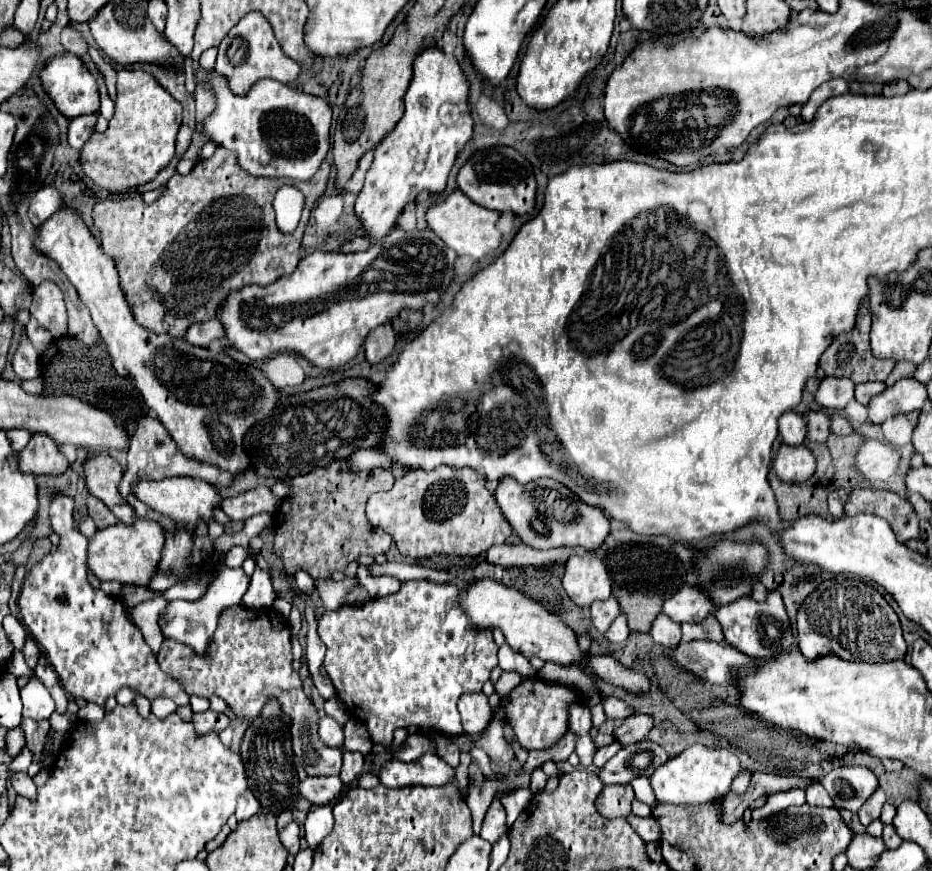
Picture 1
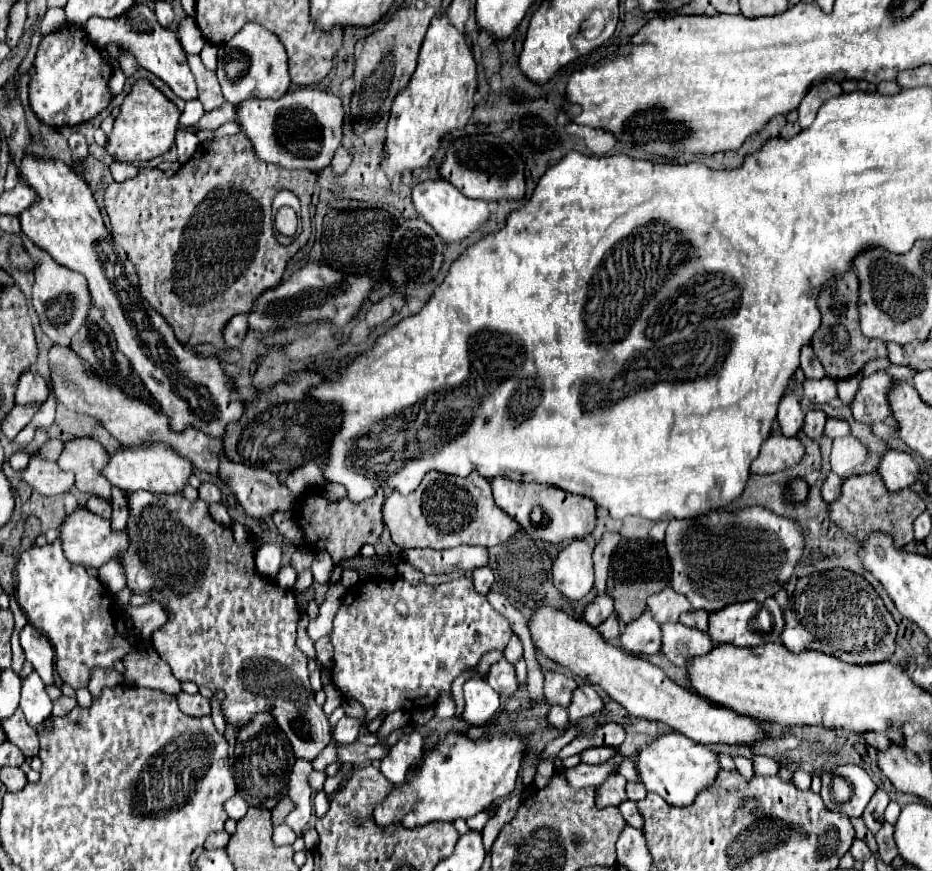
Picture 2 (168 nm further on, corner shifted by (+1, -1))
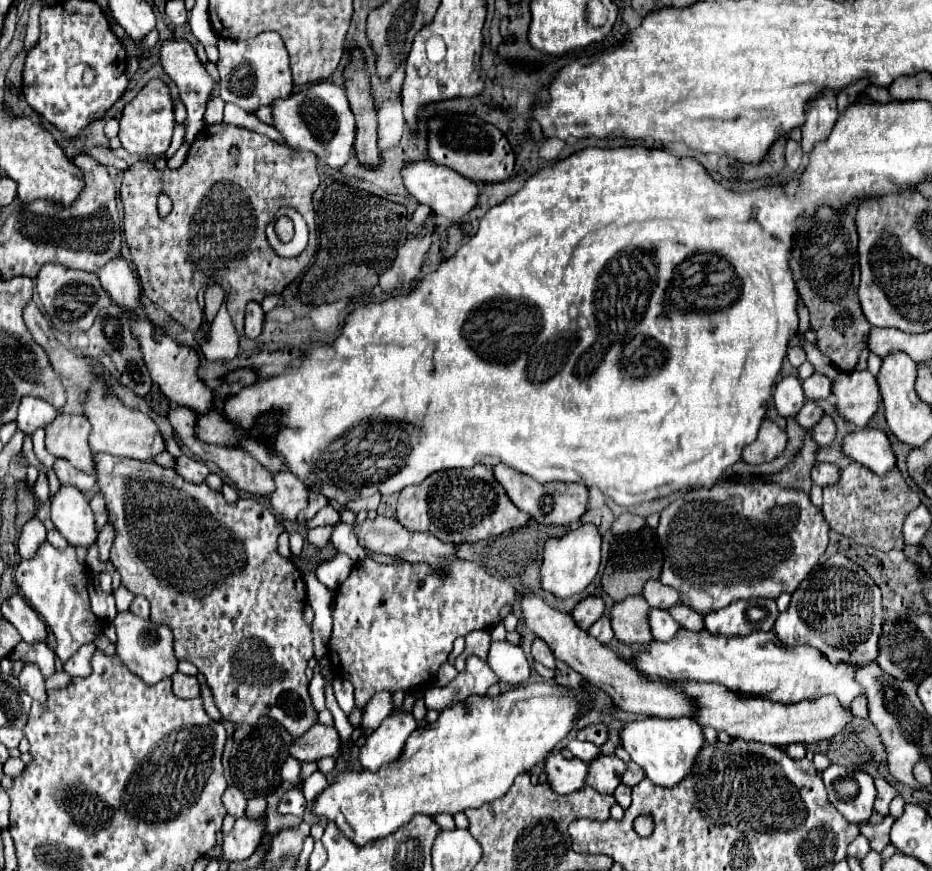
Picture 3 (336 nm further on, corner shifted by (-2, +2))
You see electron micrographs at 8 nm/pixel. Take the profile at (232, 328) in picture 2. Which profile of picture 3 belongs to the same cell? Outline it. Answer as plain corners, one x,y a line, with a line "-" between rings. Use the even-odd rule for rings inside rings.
251,301
245,311
245,335
249,339
255,339
263,331
263,321
265,321
265,311
257,301

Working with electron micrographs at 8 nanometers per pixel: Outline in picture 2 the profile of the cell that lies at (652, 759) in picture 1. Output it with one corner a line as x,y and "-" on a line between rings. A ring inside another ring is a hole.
616,752
610,760
606,760
604,764
596,764
596,766
588,766
588,764
578,764
574,768
568,768
566,770
566,776
568,776
568,782
574,786
574,788
586,788
586,786
592,786
592,788
600,788
600,784
604,784
610,776
614,776
620,768
622,762
626,762
628,758
622,756
620,752

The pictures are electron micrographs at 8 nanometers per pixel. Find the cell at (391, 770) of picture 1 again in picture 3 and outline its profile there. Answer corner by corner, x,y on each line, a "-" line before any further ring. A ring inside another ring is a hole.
395,709
359,749
359,761
367,771
379,769
383,763
393,761
403,751
403,745
417,729
417,721
409,711

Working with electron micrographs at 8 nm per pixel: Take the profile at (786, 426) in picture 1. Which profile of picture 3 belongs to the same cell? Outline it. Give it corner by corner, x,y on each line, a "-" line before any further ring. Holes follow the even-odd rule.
783,377
775,389
773,389
773,403
779,415
783,417
793,417
795,411
799,411
805,403
805,395
801,389
801,379
799,377

